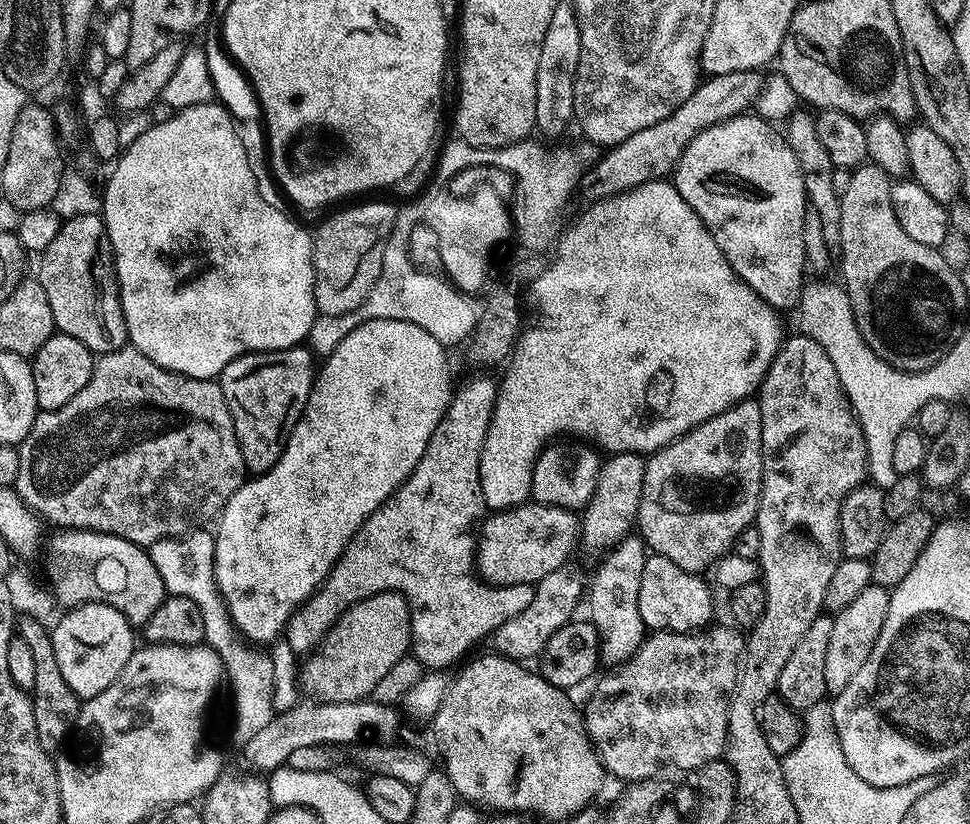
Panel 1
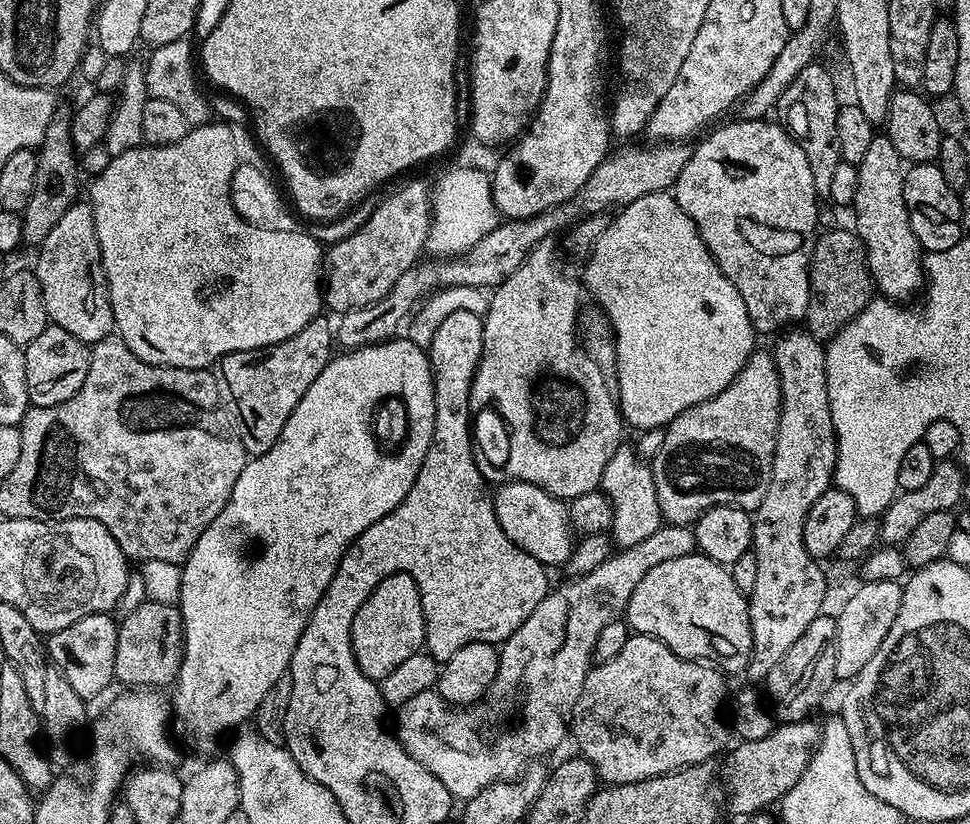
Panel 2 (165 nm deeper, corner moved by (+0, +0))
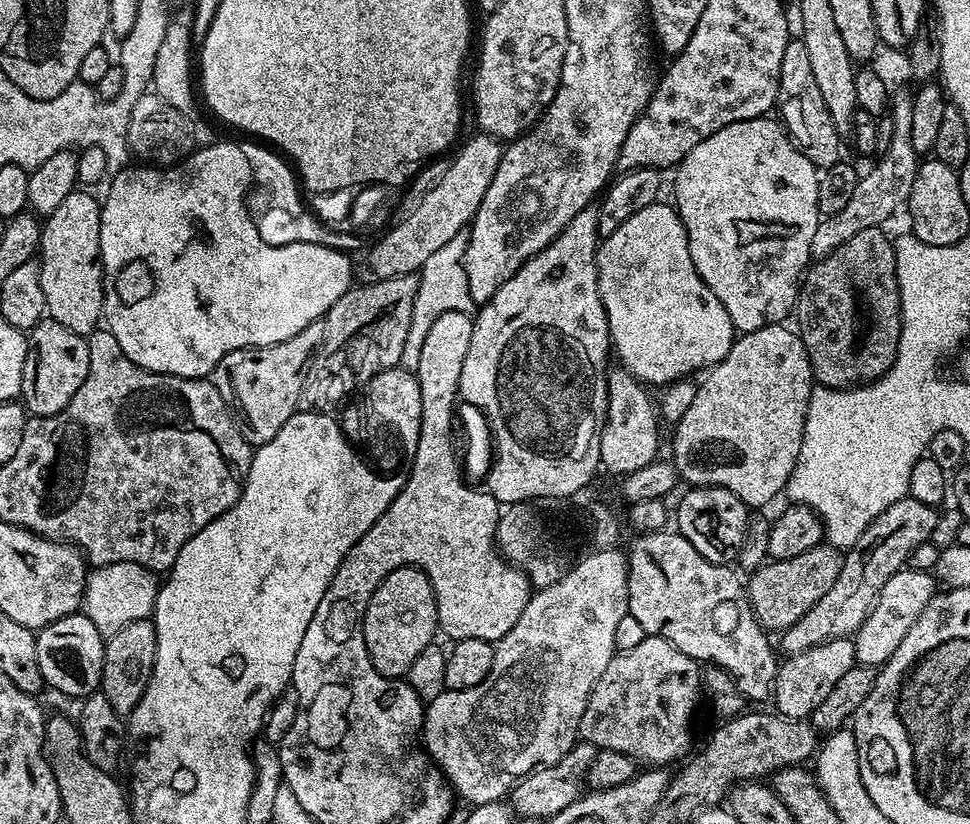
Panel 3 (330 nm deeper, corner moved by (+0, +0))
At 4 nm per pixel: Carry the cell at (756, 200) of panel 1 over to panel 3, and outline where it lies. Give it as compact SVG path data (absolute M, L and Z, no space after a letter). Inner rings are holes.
M761 118L722 126L722 130L710 134L710 138L706 138L702 142L698 142L698 146L694 146L694 150L690 150L690 154L686 154L686 158L680 161L674 172L676 175L674 207L679 212L680 220L684 223L684 229L688 235L688 253L694 262L694 270L698 270L702 282L706 282L706 286L710 286L714 298L718 298L718 302L722 306L726 306L726 314L730 314L730 322L740 334L762 330L762 326L784 324L787 321L787 316L789 319L793 315L796 297L799 296L802 287L802 277L813 259L810 242L813 241L814 230L818 228L822 219L818 204L820 182L818 169L792 143L792 137L788 135L787 131L777 121L776 124L772 118Z

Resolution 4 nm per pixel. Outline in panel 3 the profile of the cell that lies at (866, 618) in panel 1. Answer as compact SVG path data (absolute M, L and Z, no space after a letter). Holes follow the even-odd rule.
M911 566L899 568L894 578L890 578L890 582L882 586L882 594L878 594L866 622L862 622L862 626L856 631L854 643L857 664L879 666L887 662L890 654L898 650L902 638L910 634L910 626L918 622L918 614L926 610L937 591L938 581L932 572L923 572Z

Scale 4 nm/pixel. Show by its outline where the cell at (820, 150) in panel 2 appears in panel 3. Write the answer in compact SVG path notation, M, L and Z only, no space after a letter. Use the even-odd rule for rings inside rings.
M799 38L789 39L786 51L782 54L778 112L784 115L782 124L792 137L792 143L816 169L825 170L842 160L840 154L842 138L834 126L834 118L830 118L830 110L826 110L826 102L822 102L818 82L814 82L809 54L804 41Z

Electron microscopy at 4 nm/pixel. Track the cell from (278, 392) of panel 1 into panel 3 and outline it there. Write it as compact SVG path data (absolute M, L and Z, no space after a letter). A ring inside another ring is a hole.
M315 320L306 326L306 330L298 330L294 338L286 338L286 342L234 350L218 362L210 377L211 382L218 394L224 396L228 410L248 444L259 446L270 442L274 434L286 426L286 418L296 413L300 406L302 382L323 344L324 322Z

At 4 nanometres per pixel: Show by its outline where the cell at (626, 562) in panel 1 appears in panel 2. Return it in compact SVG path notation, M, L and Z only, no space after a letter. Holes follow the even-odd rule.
M622 446L610 458L610 462L606 462L606 470L602 470L599 491L608 497L614 510L610 535L617 549L638 546L642 538L650 538L654 530L662 527L658 490L654 486L649 461L643 459L631 447Z

